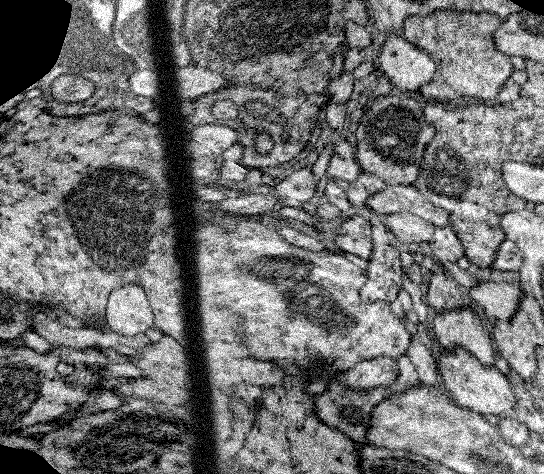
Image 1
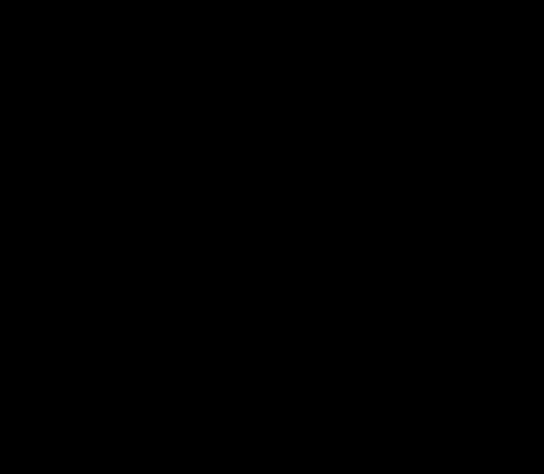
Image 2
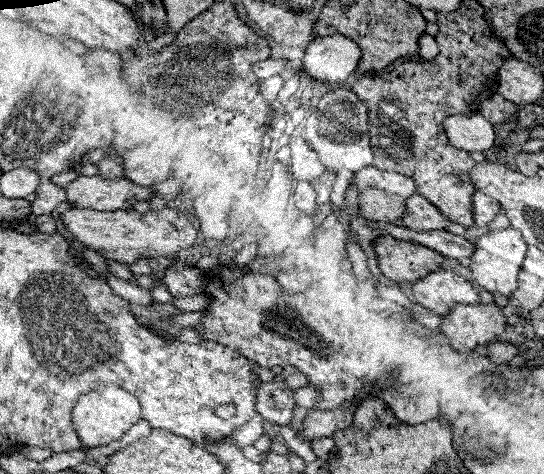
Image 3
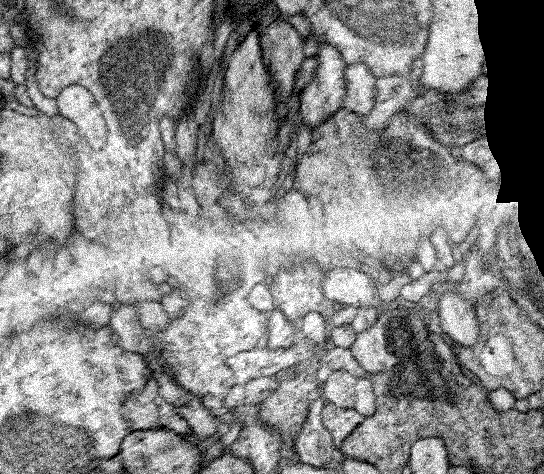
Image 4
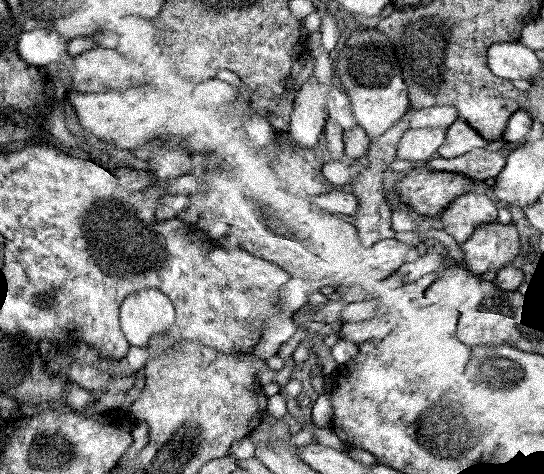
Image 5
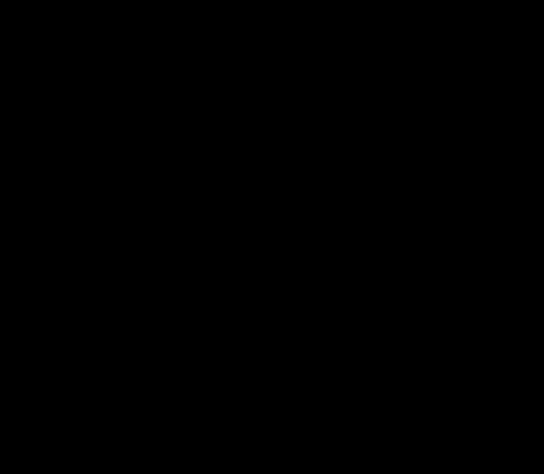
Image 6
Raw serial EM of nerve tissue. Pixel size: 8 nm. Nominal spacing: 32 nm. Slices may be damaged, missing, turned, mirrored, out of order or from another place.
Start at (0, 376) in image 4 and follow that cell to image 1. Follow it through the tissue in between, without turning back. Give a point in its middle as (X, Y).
(290, 468)

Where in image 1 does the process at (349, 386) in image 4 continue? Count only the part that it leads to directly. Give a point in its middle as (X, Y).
(408, 229)

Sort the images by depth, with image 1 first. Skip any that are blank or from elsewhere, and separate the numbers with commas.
1, 3, 5, 4

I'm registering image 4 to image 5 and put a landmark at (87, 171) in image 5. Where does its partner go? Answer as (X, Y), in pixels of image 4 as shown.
(201, 20)

